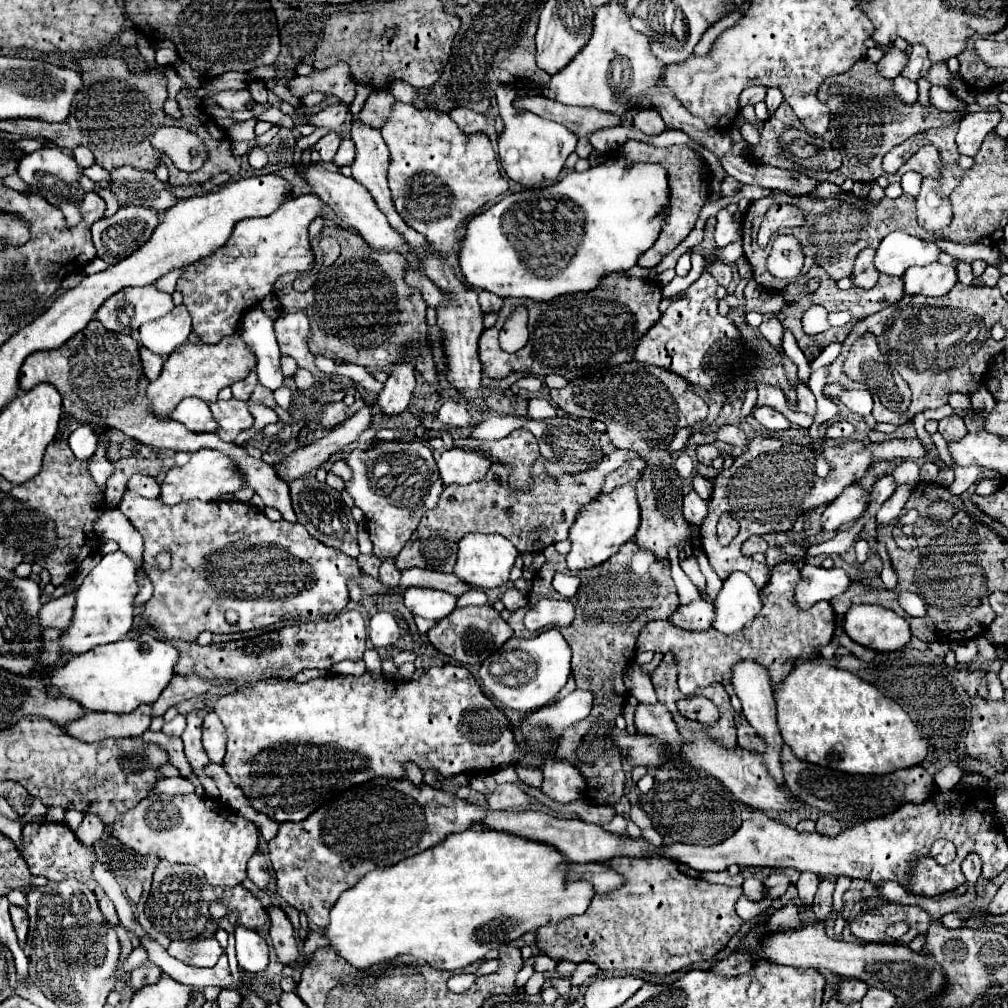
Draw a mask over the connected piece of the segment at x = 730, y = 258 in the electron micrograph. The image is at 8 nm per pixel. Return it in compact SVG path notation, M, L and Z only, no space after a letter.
M735 240L729 246L725 246L721 250L721 256L717 256L713 262L723 262L727 266L733 266L735 260L739 260L741 256L743 256L743 242L741 240Z

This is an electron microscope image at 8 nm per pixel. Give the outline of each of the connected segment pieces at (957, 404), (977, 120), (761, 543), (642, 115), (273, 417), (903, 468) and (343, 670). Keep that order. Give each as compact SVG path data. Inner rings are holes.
M951 393L948 404L953 408L954 413L957 414L958 412L958 415L961 417L964 417L972 411L972 404L969 397L961 393Z
M977 110L977 112L967 112L961 118L959 132L957 132L957 146L961 154L975 156L981 148L983 138L993 132L993 128L1001 122L1003 114L999 110Z
M751 536L745 544L743 544L743 554L751 556L755 552L765 552L767 550L767 542L761 536Z
M637 112L633 116L633 126L649 136L657 136L665 130L665 122L659 118L659 112Z
M255 404L253 408L251 408L251 412L253 412L253 418L255 418L255 428L257 430L261 430L263 426L267 426L267 424L271 424L271 422L277 422L279 418L277 418L277 414L271 410L271 408L267 408L267 406L263 406L263 404Z
M903 460L889 474L895 480L895 486L917 486L919 484L919 464L915 460Z
M344 660L341 661L331 668L330 672L332 674L339 674L339 675L356 675L357 672L362 672L362 674L366 671L364 661L351 661L351 660Z

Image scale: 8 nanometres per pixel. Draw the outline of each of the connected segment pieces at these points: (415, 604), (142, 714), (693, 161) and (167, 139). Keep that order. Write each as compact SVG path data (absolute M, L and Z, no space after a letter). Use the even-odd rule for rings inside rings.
M409 588L403 594L403 602L409 612L427 620L441 620L457 606L457 598L449 592L431 588Z
M139 706L129 714L111 712L87 712L87 716L73 720L65 726L65 732L81 742L99 742L119 736L141 736L151 722L151 706Z
M627 140L615 154L613 158L625 158L629 162L653 162L659 164L667 170L667 180L669 180L669 208L665 210L667 218L663 224L663 230L659 232L659 238L655 240L655 246L651 246L641 258L639 258L639 266L645 268L653 268L657 266L665 254L669 254L673 248L677 248L687 234L693 230L699 210L703 206L703 202L709 198L709 170L705 166L705 162L699 158L699 154L695 154L691 148L687 146L667 146L667 148L655 148L649 146L645 142L639 140ZM699 160L701 160L701 170L699 170Z
M159 126L151 136L151 146L169 156L179 170L199 170L205 162L201 138L179 126Z

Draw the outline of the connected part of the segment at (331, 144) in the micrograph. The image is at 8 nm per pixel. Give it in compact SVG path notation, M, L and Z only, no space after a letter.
M327 132L327 134L315 144L315 150L319 152L319 156L321 156L323 162L331 162L333 156L337 154L339 144L341 144L341 134L339 134L339 132Z

